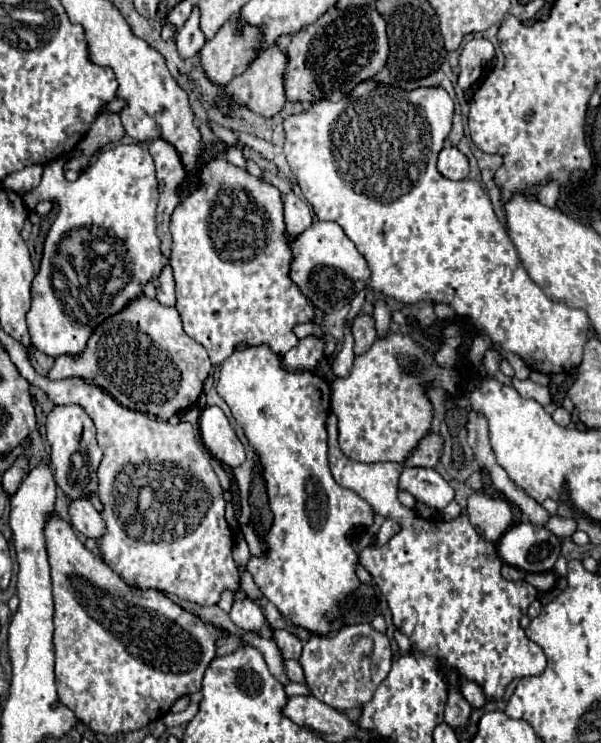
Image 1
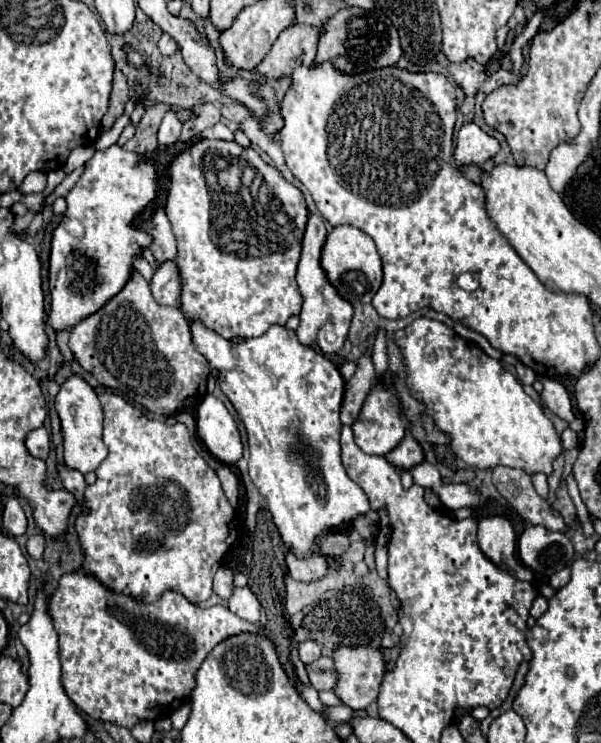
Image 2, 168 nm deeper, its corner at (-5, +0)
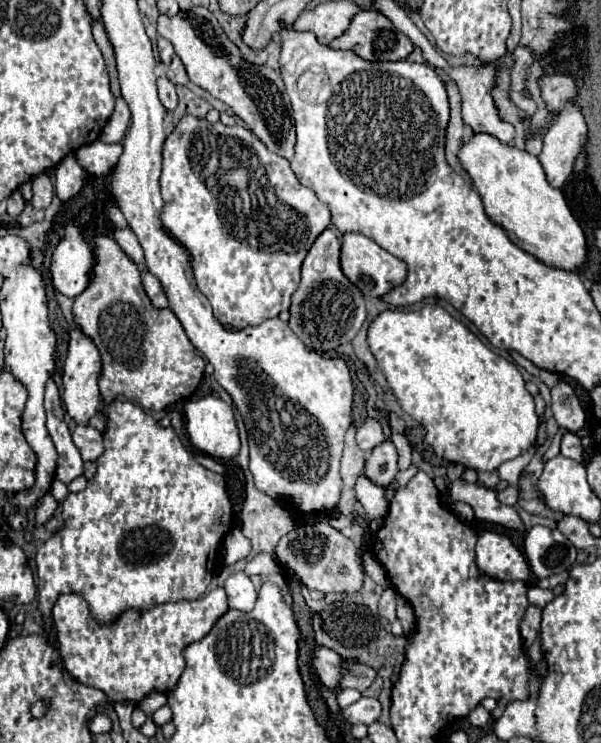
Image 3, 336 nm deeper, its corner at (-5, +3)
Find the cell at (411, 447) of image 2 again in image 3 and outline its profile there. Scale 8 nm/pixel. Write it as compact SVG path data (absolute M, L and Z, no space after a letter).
M381 442L367 456L363 476L367 476L371 482L377 482L381 488L387 488L395 480L397 470L397 448L393 442Z

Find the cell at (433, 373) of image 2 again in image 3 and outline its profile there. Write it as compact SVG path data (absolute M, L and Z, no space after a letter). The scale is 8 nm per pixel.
M425 304L413 312L383 310L371 320L367 342L393 396L401 404L403 412L425 428L425 442L437 456L465 468L491 472L503 462L527 452L537 440L539 418L535 414L535 402L525 390L525 382L517 366L487 348L463 322L455 320L441 306Z

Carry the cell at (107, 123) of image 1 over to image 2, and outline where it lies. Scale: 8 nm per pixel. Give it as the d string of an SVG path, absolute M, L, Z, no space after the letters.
M115 69L115 79L113 79L113 91L111 91L109 111L105 113L105 117L103 117L103 121L101 121L103 131L107 131L107 129L115 123L115 119L117 119L119 115L123 115L123 107L125 107L127 99L129 99L129 83L127 83L125 75L123 75L119 69Z

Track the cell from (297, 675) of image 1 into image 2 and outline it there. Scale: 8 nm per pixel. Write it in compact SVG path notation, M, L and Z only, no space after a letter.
M321 657L305 667L311 685L321 691L321 689L333 689L335 683L335 671L333 671L333 661L327 657Z

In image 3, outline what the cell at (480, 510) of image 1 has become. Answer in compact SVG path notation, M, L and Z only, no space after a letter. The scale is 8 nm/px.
M481 532L477 540L477 568L481 574L495 580L529 580L527 560L511 544L511 540L497 532Z

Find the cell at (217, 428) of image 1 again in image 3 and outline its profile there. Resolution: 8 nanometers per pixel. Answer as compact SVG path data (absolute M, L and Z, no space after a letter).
M203 396L199 400L189 398L183 402L183 416L185 416L187 436L197 450L223 460L229 460L239 452L239 434L237 434L233 408L221 398L217 396Z

